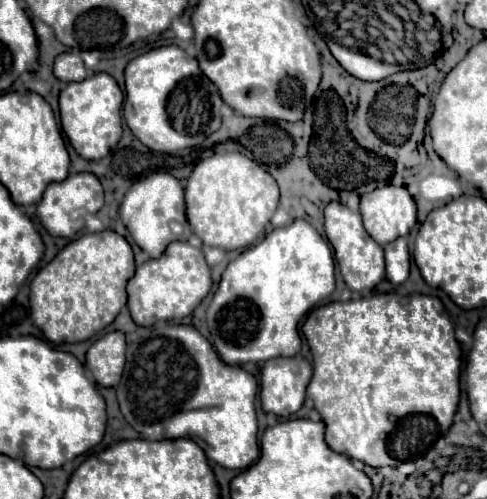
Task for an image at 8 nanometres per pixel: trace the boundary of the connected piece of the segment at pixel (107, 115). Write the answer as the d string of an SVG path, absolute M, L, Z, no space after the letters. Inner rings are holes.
M101 72L81 82L67 84L59 94L59 112L61 112L61 128L69 138L71 146L85 160L105 158L119 142L123 126L121 126L121 108L123 108L123 92L117 82Z

